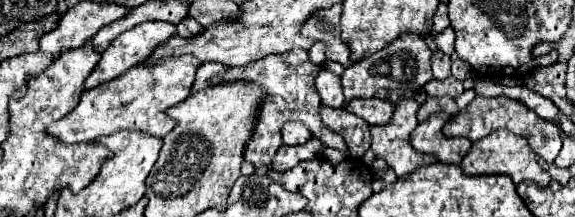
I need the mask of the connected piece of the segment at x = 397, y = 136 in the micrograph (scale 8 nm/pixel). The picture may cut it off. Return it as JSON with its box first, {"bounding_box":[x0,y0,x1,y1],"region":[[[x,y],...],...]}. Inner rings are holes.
{"bounding_box":[369,98,437,178],"region":[[[405,98],[405,100],[397,102],[395,114],[393,114],[393,118],[391,118],[389,124],[385,124],[385,126],[372,125],[369,128],[371,136],[370,149],[375,152],[375,156],[383,158],[383,160],[395,170],[397,178],[405,178],[407,174],[419,170],[421,166],[429,166],[429,164],[433,164],[433,162],[437,160],[435,156],[425,156],[425,154],[415,152],[413,146],[409,144],[409,134],[411,134],[411,132],[415,130],[415,126],[417,126],[417,118],[415,118],[417,110],[419,110],[419,104],[417,104],[415,100],[407,100],[407,98]]]}

